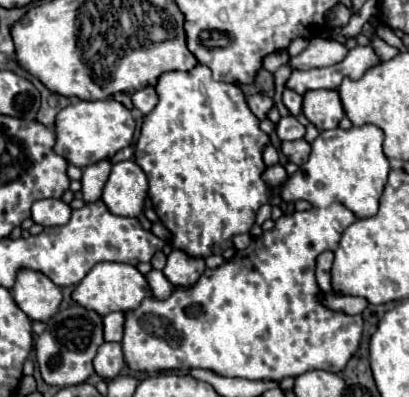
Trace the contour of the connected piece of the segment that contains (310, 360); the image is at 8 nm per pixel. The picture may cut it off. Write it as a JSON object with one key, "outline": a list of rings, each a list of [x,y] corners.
{"outline":[[[333,203],[329,207],[313,207],[309,211],[295,211],[293,215],[289,217],[281,217],[277,219],[275,223],[275,229],[271,231],[265,231],[263,237],[255,237],[253,243],[239,251],[231,261],[227,261],[225,265],[217,267],[217,269],[205,269],[203,277],[197,281],[197,285],[189,291],[185,289],[173,289],[173,295],[165,301],[159,301],[159,299],[153,299],[153,297],[147,297],[141,301],[141,305],[133,311],[129,311],[125,315],[125,333],[123,333],[123,341],[121,341],[121,347],[123,347],[123,355],[125,355],[125,361],[127,365],[133,369],[133,371],[169,371],[169,369],[179,369],[179,371],[187,371],[187,369],[193,369],[193,367],[199,367],[199,369],[209,369],[221,377],[243,377],[243,379],[275,379],[275,381],[281,381],[285,377],[299,377],[307,371],[313,371],[313,369],[325,369],[325,371],[333,371],[333,373],[339,373],[347,361],[353,357],[353,353],[359,349],[359,341],[361,341],[361,333],[363,333],[363,319],[361,315],[343,315],[343,313],[335,313],[335,311],[329,311],[321,305],[319,301],[319,287],[315,285],[315,257],[327,249],[335,251],[337,245],[339,245],[339,237],[343,235],[343,229],[347,229],[351,223],[355,223],[357,217],[341,203]]]}

